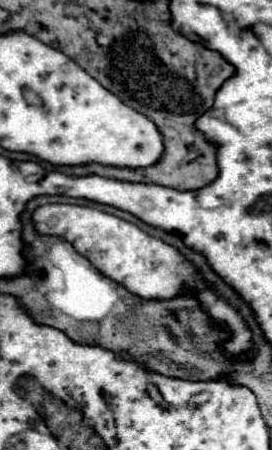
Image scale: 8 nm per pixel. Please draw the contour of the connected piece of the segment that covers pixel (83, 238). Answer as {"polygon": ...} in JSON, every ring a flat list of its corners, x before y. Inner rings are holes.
{"polygon":[[61,203,43,205,33,213,33,221,39,233,67,239,75,247,75,251,87,257,103,275,121,283,123,287,127,287,129,291,137,293,143,299,169,299,169,297,175,297,183,285,195,287,203,303,203,309,215,321,227,323,227,327,233,333,231,341,225,343,227,355,239,355,251,349,251,331,247,329,245,321,239,317,239,313,231,305,217,299,213,291,205,287,201,275,189,263,185,263,183,255,175,247,163,243,161,239,149,237,137,225,125,219,103,213,99,209,81,207,81,205,61,205]]}

